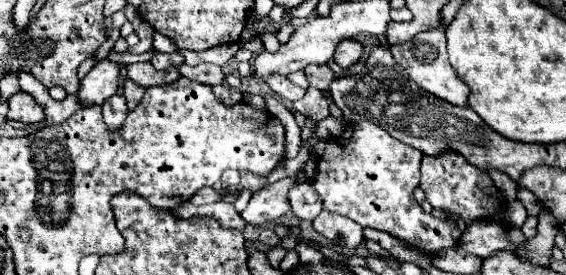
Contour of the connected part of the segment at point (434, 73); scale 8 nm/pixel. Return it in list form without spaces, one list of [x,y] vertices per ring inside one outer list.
[[[431,29],[431,31],[423,31],[423,33],[417,33],[411,41],[407,43],[401,43],[401,45],[393,45],[391,47],[391,53],[395,57],[395,61],[407,69],[409,77],[425,91],[433,93],[435,97],[443,99],[443,101],[449,101],[457,107],[465,107],[467,105],[467,97],[469,97],[469,89],[467,85],[457,79],[453,67],[449,65],[447,61],[447,51],[445,51],[445,33],[441,29]]]

